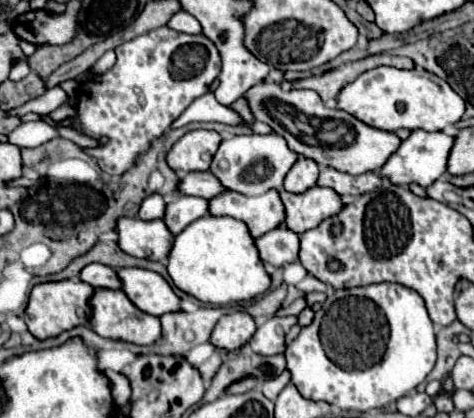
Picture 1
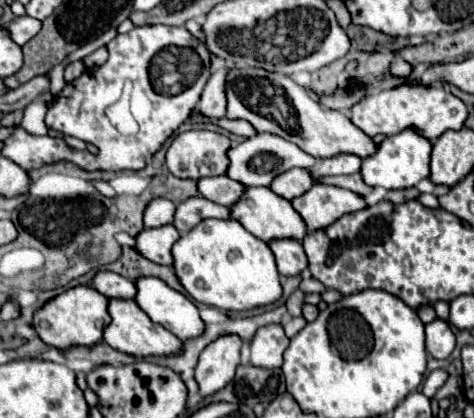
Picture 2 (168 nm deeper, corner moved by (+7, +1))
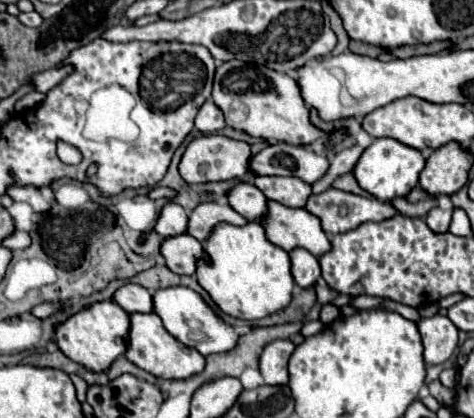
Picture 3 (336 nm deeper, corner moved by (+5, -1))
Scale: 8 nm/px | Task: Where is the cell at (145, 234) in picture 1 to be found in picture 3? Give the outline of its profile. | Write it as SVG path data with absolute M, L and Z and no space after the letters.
M182 234L182 236L174 236L174 238L166 238L162 248L160 248L166 266L176 272L176 274L186 274L186 276L194 276L196 274L196 262L204 260L210 262L210 258L206 256L206 250L202 246L202 242L194 240L190 234Z

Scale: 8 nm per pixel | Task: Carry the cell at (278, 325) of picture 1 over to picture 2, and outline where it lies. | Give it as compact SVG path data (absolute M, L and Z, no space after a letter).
M280 324L262 326L250 340L250 362L262 368L278 368L282 366L282 352L288 348L288 344L290 340Z

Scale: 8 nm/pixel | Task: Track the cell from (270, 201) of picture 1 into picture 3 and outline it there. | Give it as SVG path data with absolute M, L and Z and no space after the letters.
M270 200L262 226L266 228L268 240L286 252L304 248L320 258L330 250L330 238L322 232L320 220L304 208L288 208Z

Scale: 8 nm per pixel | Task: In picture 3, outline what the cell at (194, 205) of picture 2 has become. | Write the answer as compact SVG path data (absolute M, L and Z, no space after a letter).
M202 202L194 208L190 214L190 224L188 224L188 234L194 236L200 242L206 242L212 230L220 224L234 224L234 226L244 226L248 220L244 216L238 216L230 204L218 204L218 202Z

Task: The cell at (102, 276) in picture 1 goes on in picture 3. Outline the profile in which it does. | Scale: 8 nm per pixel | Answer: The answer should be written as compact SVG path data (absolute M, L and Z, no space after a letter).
M136 284L122 286L114 294L114 302L120 304L128 314L134 314L134 312L152 312L154 310L152 294L146 288L136 286Z

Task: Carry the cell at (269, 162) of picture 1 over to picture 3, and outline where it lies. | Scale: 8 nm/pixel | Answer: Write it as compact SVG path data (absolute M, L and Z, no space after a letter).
M292 144L268 146L250 160L250 170L258 176L296 176L306 184L318 182L328 168L328 158Z

